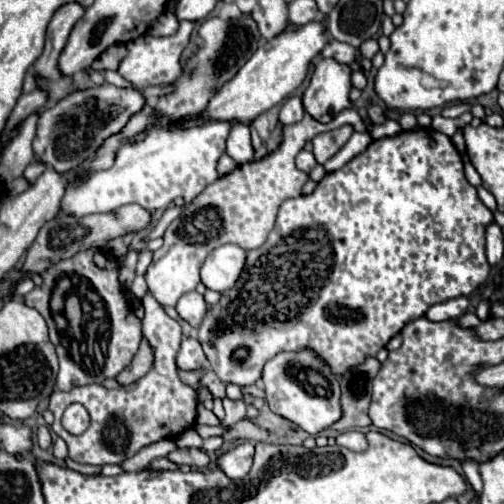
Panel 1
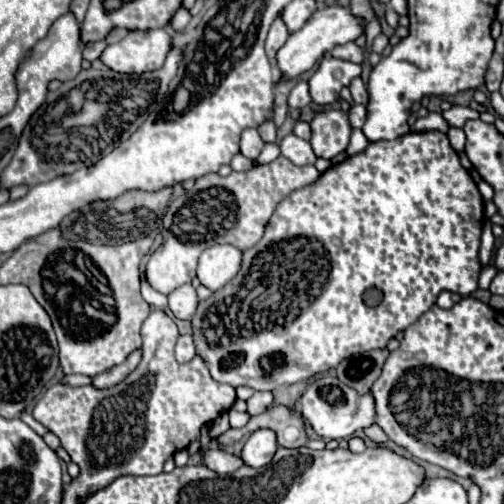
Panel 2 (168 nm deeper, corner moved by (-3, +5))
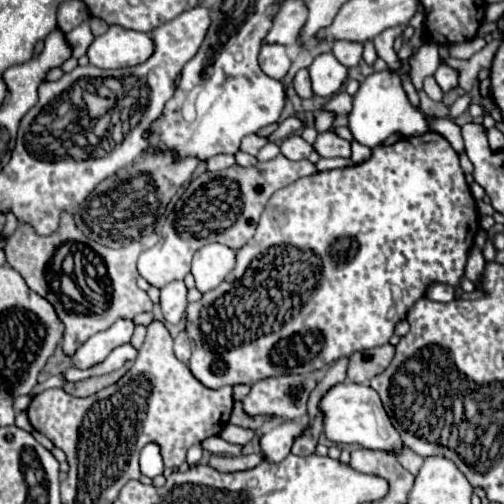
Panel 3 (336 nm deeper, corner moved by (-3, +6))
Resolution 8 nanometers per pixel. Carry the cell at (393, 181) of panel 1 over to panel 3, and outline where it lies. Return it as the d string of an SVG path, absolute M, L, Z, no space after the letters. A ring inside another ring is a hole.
M432 130L420 136L402 138L392 146L378 144L372 148L372 156L356 166L316 172L312 176L300 178L290 186L274 192L274 196L270 198L270 202L262 212L254 238L238 250L236 266L228 274L228 278L218 288L202 294L198 302L188 304L186 332L192 340L192 358L188 362L190 372L204 386L214 390L222 386L236 386L236 384L252 386L262 378L282 376L282 374L306 374L312 370L320 370L328 364L334 364L338 358L350 356L352 352L384 346L394 336L394 326L406 318L410 306L414 306L414 302L424 298L424 294L432 284L440 282L440 284L460 286L464 278L466 260L474 246L474 236L478 230L480 230L480 214L476 208L476 200L470 194L464 172L458 164L458 154L452 150L452 146L444 136Z

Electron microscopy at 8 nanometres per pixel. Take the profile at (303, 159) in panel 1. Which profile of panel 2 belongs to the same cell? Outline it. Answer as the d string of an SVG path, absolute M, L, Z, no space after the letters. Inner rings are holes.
M294 133L286 135L280 143L280 151L286 159L290 159L294 165L310 165L316 161L316 155L306 139L296 137Z

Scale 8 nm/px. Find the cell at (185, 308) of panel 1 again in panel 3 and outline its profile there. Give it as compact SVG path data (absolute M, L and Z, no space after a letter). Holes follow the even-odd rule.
M170 282L160 290L160 306L166 322L178 324L184 318L186 306L188 306L186 294L188 294L188 288L184 282Z

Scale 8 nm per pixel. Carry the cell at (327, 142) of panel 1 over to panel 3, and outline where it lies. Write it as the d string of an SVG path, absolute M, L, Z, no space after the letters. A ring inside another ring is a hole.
M326 130L322 134L318 134L316 142L314 142L314 150L322 156L322 158L334 158L334 156L350 156L350 142L342 140L334 130Z

